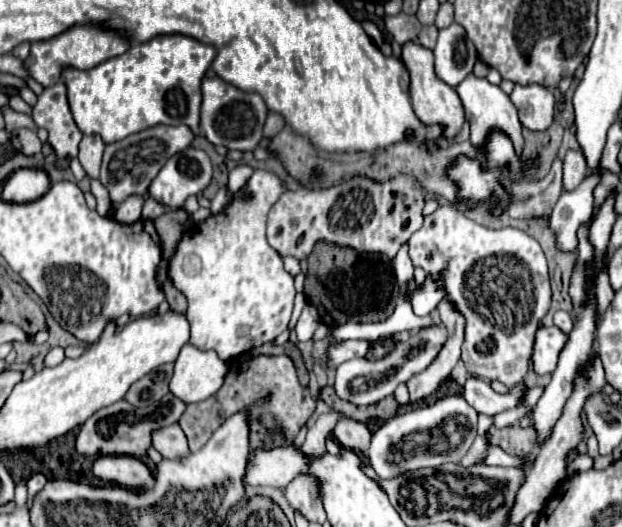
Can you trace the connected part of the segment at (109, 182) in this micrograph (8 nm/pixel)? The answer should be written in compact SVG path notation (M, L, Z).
M155 126L141 134L127 136L121 142L113 142L105 146L103 166L101 166L101 184L109 190L109 198L113 204L127 200L135 194L145 194L151 180L163 168L163 164L177 152L185 150L193 140L193 132L187 126Z

